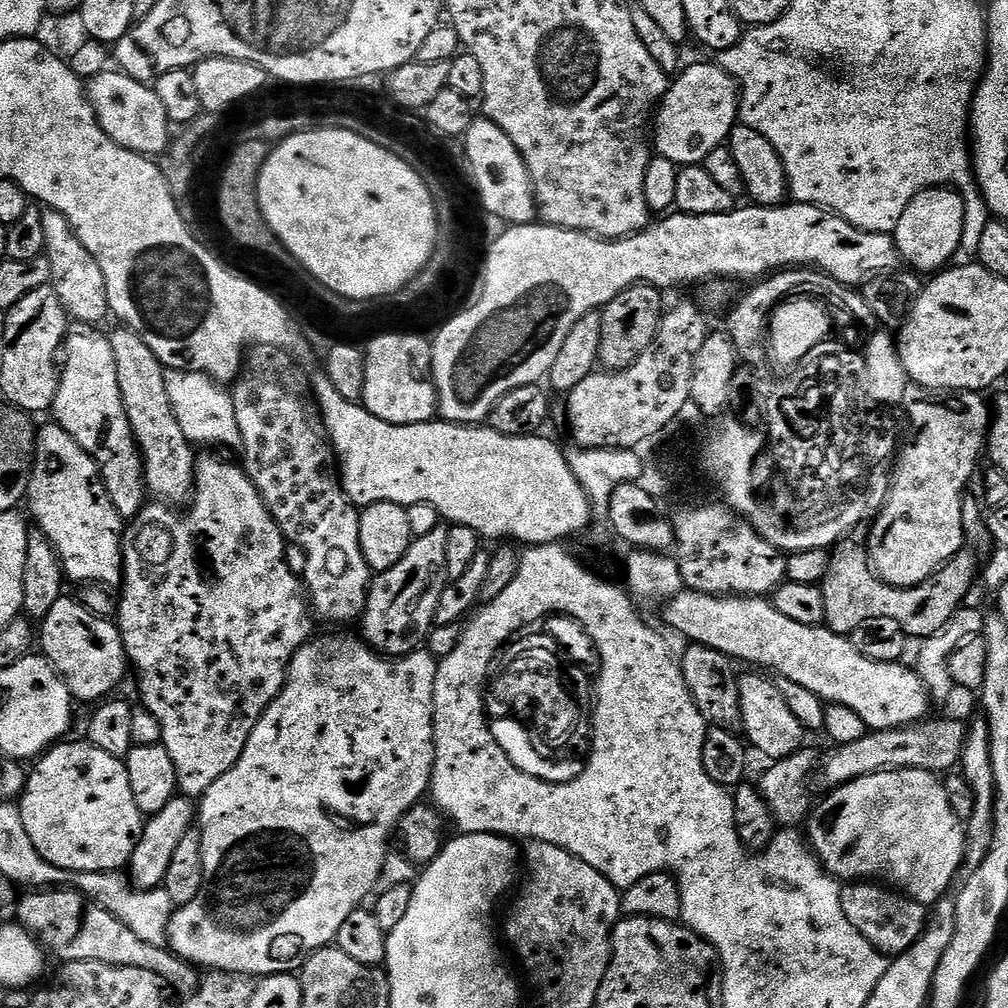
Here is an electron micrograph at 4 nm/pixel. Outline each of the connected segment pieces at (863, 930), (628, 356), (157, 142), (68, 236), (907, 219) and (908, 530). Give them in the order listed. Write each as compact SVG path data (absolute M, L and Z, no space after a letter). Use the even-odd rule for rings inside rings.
M876 882L845 883L840 889L840 901L842 914L850 918L854 930L858 930L858 934L862 934L862 938L866 938L866 942L870 942L877 952L889 958L910 950L910 946L923 936L930 920L930 912L925 905Z
M635 284L618 298L614 298L600 312L602 318L602 346L600 347L601 369L617 372L626 366L630 366L645 352L654 342L658 334L660 320L664 317L666 303L662 297L661 289L652 284Z
M109 70L87 81L86 91L100 129L118 146L149 158L159 157L168 149L170 121L162 102L158 102L155 87L119 70Z
M48 210L43 213L43 217L46 230L44 247L52 275L50 287L58 294L64 311L75 323L103 325L103 320L109 319L110 313L106 278L102 278L102 266L93 258L90 250L82 246L82 242L76 237L76 231L72 229L63 214Z
M927 188L920 192L902 210L894 233L896 248L901 261L917 273L935 274L951 265L957 259L956 251L961 251L964 243L964 200L954 188Z
M909 386L904 395L902 405L903 411L908 411L908 437L906 435L902 440L902 447L895 457L896 468L891 473L891 488L888 491L888 498L878 512L876 518L872 520L870 529L866 536L866 547L868 550L869 561L881 580L887 584L893 584L895 588L913 588L922 582L926 582L933 574L941 568L942 565L953 560L965 547L964 544L964 491L968 488L968 483L972 480L972 475L976 472L976 463L979 462L980 456L985 455L986 441L988 439L988 429L990 427L990 404L984 401L985 397L979 392L934 392L930 388L919 386Z

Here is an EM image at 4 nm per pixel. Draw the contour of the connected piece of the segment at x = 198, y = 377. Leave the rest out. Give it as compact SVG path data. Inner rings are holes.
M167 369L164 377L175 416L188 441L194 446L206 444L208 446L236 445L236 447L242 442L232 395L225 387L218 385L217 381L200 372L180 372L176 369Z

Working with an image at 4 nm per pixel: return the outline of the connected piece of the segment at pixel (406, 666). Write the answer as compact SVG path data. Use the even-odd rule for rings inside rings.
M359 635L319 636L302 645L290 662L284 689L264 711L258 726L254 726L246 750L242 750L242 758L238 758L238 762L234 762L234 766L199 797L198 827L202 838L204 881L202 890L198 890L193 900L173 911L167 942L171 951L197 969L233 972L235 976L249 978L277 976L283 972L299 973L304 961L318 949L329 947L338 930L342 930L342 922L365 903L368 895L371 897L376 892L378 874L382 874L384 859L390 854L388 839L389 842L393 839L401 818L419 805L429 791L436 757L432 707L437 657L427 650L417 650L409 656L389 658L369 648Z

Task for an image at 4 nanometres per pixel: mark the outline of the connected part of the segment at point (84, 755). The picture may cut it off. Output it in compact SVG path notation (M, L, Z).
M61 742L48 749L35 761L36 769L27 773L24 795L18 801L22 826L34 842L34 850L54 866L67 872L119 872L127 869L136 844L144 832L146 817L138 810L134 794L130 791L130 774L121 757L106 754L93 744Z

